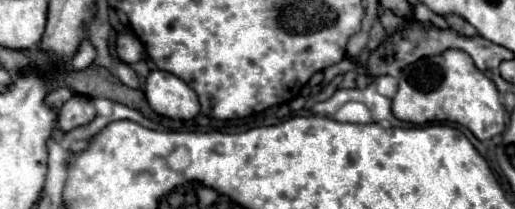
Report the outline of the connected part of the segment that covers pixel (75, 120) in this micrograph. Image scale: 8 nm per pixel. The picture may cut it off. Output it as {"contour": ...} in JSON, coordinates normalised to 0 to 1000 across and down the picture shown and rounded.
{"contour":[[[146,450],[134,488],[126,488],[126,507],[115,526],[115,612],[138,622],[161,593],[173,593],[181,565],[188,555],[181,478],[169,459],[153,459]]]}

